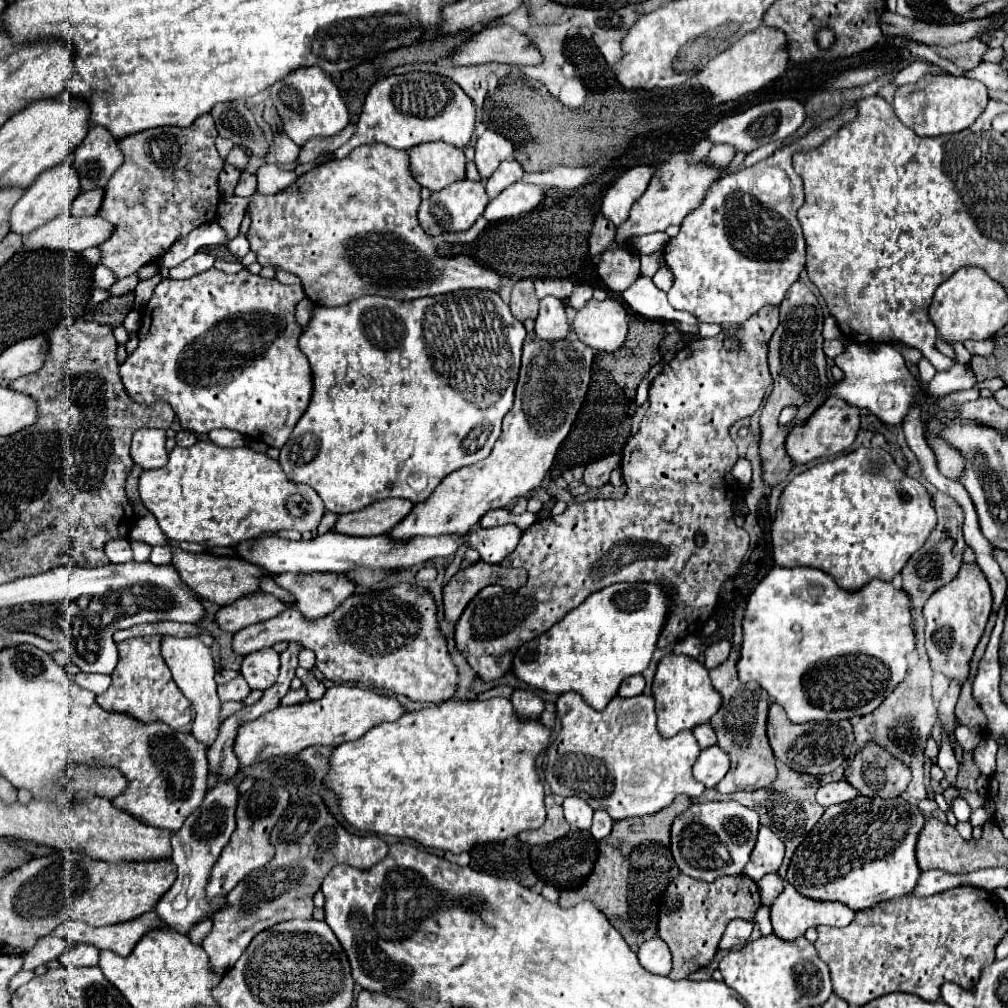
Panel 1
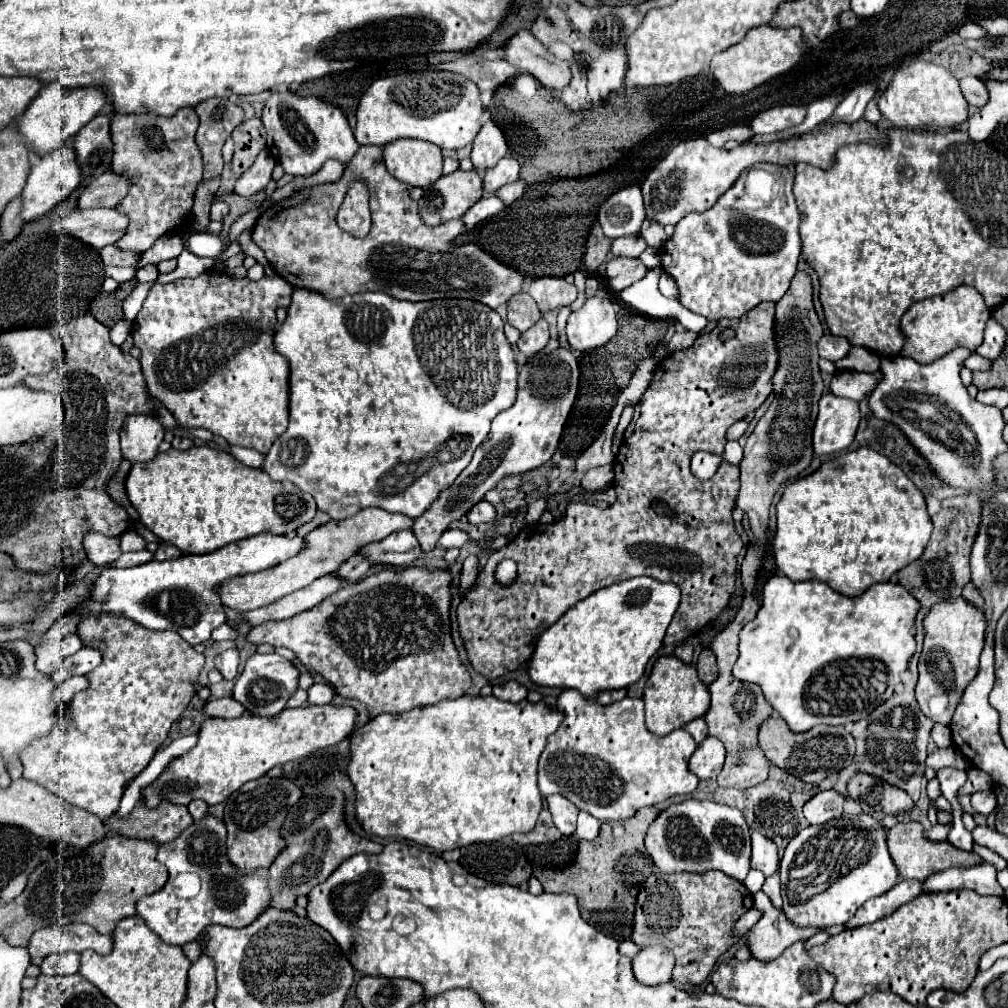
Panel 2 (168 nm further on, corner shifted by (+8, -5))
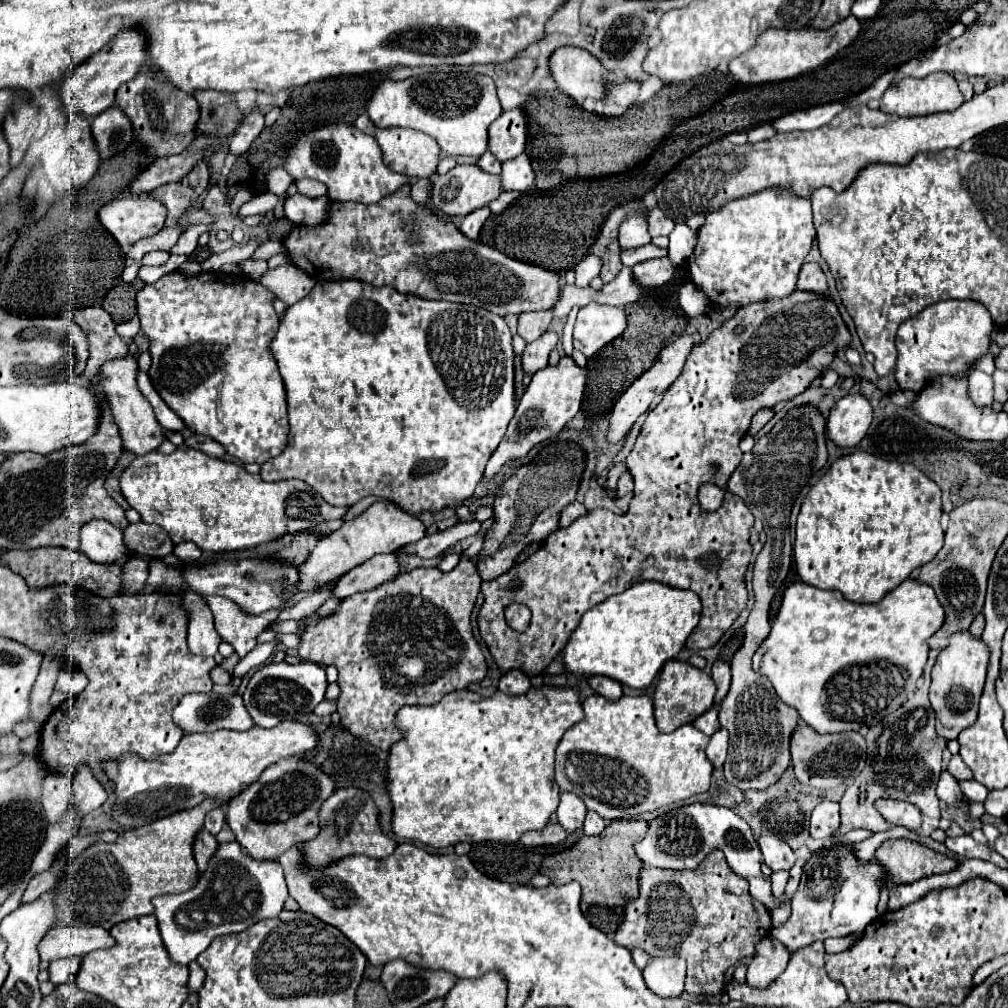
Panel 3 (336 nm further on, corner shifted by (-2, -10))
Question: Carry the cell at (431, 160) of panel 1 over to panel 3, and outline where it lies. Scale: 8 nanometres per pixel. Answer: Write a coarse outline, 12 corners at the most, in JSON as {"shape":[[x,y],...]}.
{"shape":[[371,127],[389,169],[431,177],[439,147],[407,127]]}

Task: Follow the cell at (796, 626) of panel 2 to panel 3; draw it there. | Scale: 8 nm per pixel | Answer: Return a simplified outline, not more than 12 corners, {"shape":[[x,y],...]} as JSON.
{"shape":[[907,579],[875,605],[803,581],[753,657],[817,733],[917,689],[945,611]]}

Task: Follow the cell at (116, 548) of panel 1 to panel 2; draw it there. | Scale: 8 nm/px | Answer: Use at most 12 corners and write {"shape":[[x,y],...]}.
{"shape":[[87,534],[83,548],[95,566],[121,556],[119,538]]}

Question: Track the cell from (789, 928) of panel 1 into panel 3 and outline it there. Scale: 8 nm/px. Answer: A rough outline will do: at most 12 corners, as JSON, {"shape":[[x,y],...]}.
{"shape":[[773,937],[763,939],[747,967],[747,985],[767,989],[791,955]]}

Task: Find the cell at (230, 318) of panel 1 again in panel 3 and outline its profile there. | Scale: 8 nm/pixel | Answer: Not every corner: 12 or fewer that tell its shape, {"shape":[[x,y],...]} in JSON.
{"shape":[[173,271],[137,293],[153,387],[263,465],[289,435],[269,289]]}

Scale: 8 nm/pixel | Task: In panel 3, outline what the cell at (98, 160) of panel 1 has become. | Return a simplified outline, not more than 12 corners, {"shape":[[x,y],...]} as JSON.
{"shape":[[117,105],[99,113],[91,131],[103,159],[133,141]]}

